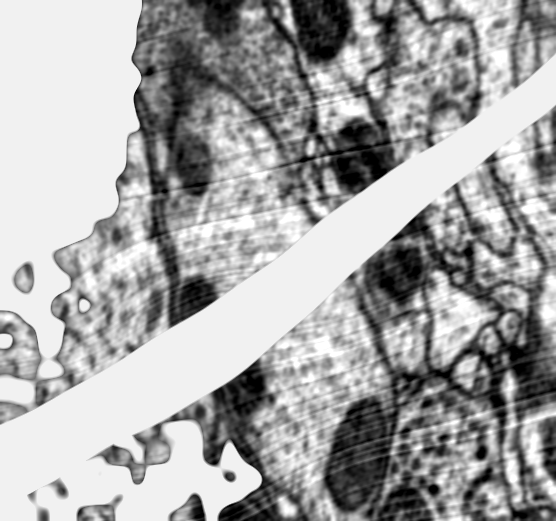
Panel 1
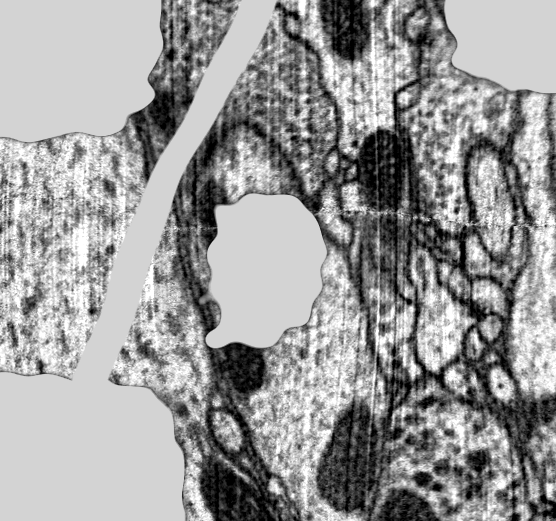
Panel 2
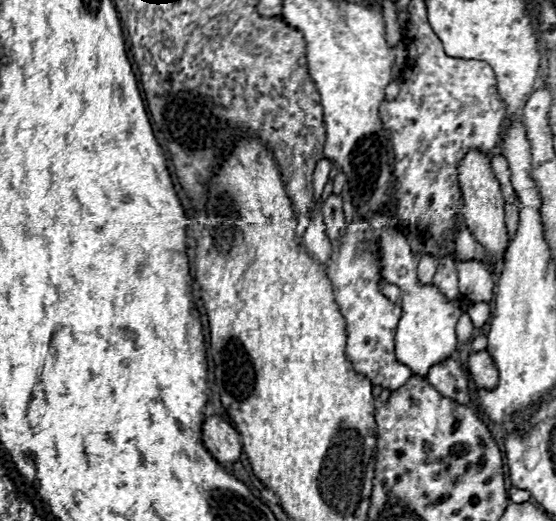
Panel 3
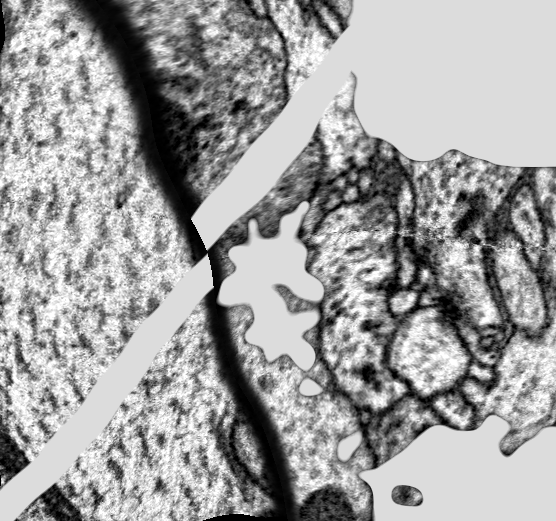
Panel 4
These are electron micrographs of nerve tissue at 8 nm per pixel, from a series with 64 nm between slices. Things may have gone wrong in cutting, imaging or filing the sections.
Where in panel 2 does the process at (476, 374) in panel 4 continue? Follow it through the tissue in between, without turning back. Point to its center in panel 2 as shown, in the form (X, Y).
(502, 388)

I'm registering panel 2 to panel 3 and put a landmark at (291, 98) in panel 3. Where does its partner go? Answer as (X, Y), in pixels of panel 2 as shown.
(304, 107)

